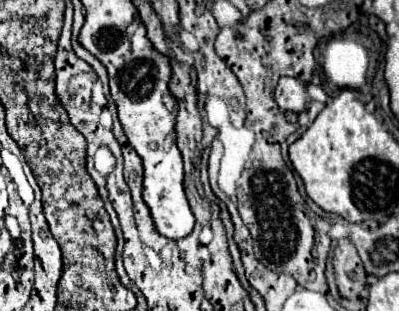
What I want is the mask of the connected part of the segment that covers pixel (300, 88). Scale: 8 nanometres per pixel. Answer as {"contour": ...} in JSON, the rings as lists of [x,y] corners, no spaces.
{"contour":[[[293,77],[279,79],[279,85],[275,89],[275,101],[277,101],[279,109],[283,109],[283,111],[293,111],[293,113],[303,111],[307,105],[305,83],[301,83],[299,79],[293,79]]]}

